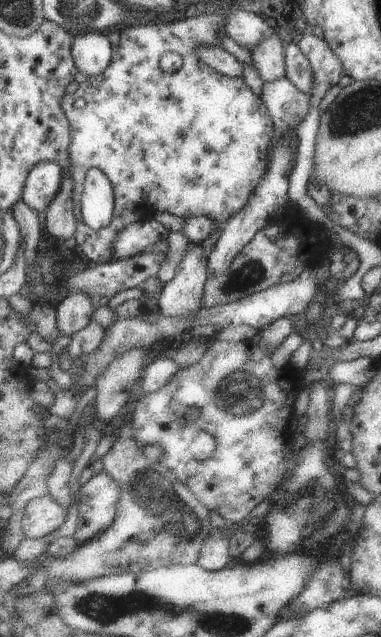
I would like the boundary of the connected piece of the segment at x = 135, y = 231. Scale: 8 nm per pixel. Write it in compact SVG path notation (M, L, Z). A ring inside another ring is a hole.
M154 216L143 221L134 221L118 233L113 240L112 250L115 260L127 259L132 255L145 252L156 242L168 238L170 230L166 229Z

